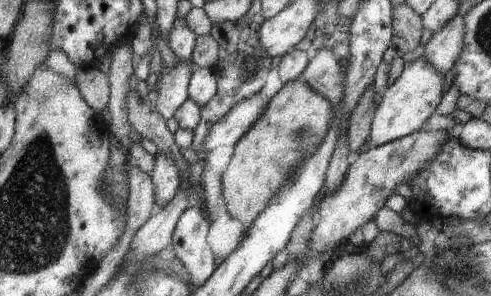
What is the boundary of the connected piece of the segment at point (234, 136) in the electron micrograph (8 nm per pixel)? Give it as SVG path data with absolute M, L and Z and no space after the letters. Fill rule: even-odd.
M273 66L267 74L266 84L250 98L235 104L221 119L218 119L208 131L203 145L195 153L203 156L218 146L232 146L253 125L262 114L269 98L272 98L280 89L283 82L280 80L277 66Z

